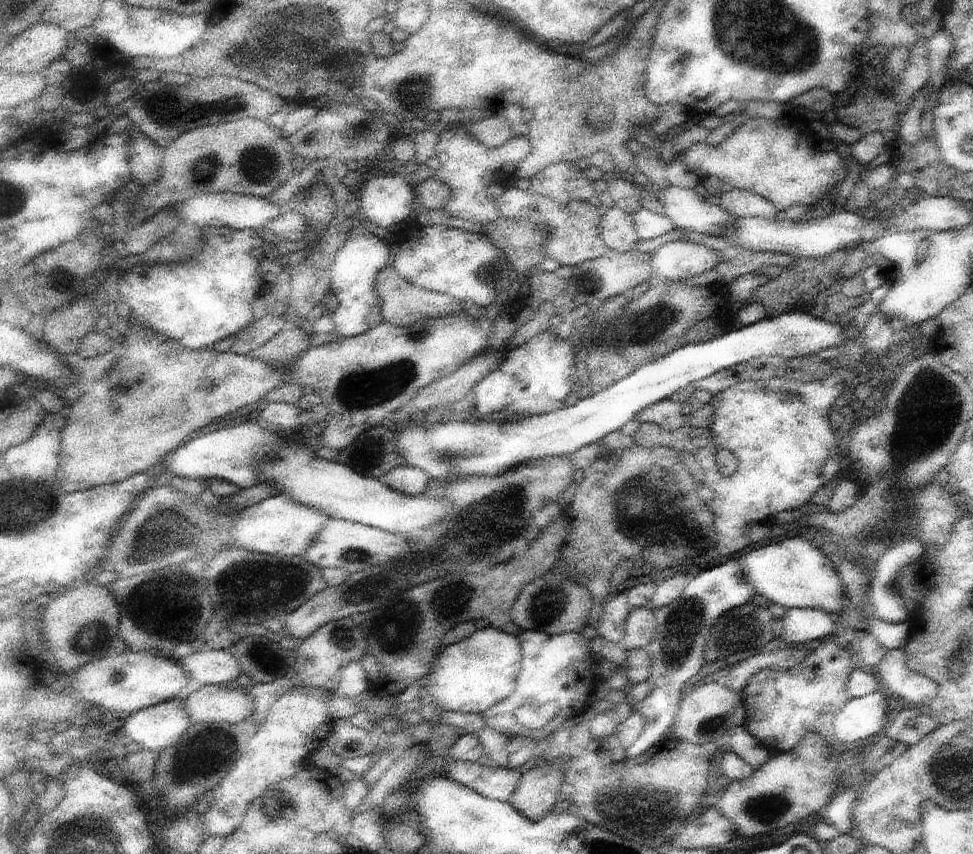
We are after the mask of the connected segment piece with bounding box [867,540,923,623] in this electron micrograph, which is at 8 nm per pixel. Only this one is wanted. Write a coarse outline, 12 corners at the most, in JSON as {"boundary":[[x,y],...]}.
{"boundary":[[906,541],[874,564],[867,598],[876,616],[909,618],[897,591],[902,568],[920,557],[923,544]]}

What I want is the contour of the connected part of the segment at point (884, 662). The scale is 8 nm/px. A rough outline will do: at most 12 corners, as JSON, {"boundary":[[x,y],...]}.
{"boundary":[[904,649],[889,650],[872,670],[888,696],[924,696],[926,676],[909,670]]}

